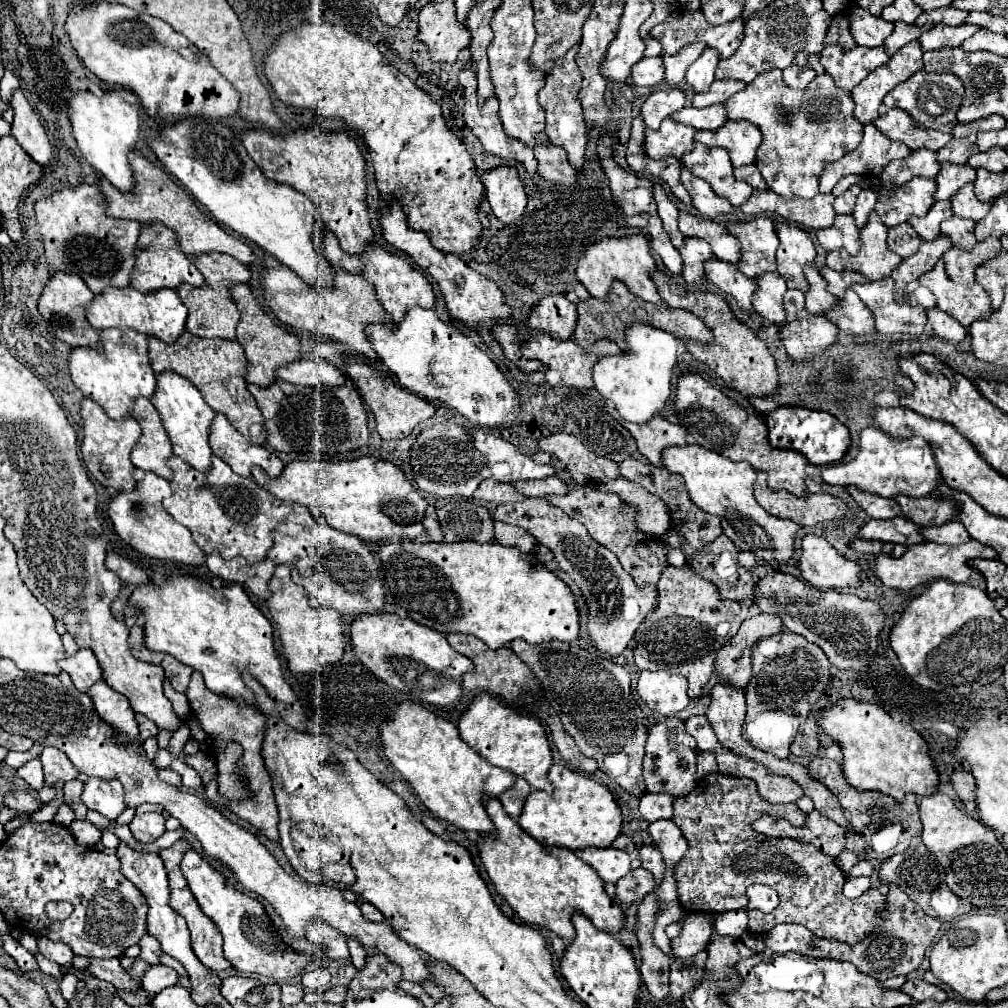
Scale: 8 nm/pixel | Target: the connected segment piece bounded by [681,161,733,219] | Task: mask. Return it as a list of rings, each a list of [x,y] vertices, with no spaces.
[[[681,161],[681,183],[685,185],[685,189],[689,191],[691,195],[691,203],[693,207],[705,217],[705,219],[713,219],[717,215],[725,215],[725,213],[731,213],[733,211],[733,205],[729,205],[727,199],[715,195],[711,189],[709,189],[709,183],[705,183],[703,179],[691,175],[683,161]]]

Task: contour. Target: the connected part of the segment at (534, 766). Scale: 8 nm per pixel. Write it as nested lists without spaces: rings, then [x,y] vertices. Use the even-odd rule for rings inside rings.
[[[479,693],[469,707],[461,713],[459,719],[459,737],[471,745],[481,757],[491,765],[511,771],[513,775],[523,777],[533,789],[551,791],[553,785],[547,781],[547,769],[553,765],[549,741],[541,723],[533,717],[515,713],[511,707],[501,705],[493,695]]]

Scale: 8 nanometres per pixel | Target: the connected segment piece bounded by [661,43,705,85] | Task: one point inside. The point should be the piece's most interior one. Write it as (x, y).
(675, 65)

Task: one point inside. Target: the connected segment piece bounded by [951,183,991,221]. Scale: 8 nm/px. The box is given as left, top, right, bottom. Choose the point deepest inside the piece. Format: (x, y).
(964, 203)

